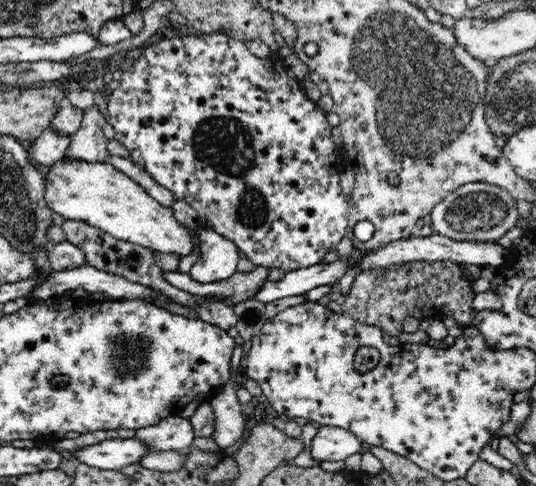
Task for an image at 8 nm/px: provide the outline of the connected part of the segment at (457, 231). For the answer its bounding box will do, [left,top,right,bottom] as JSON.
[432,182,517,243]

